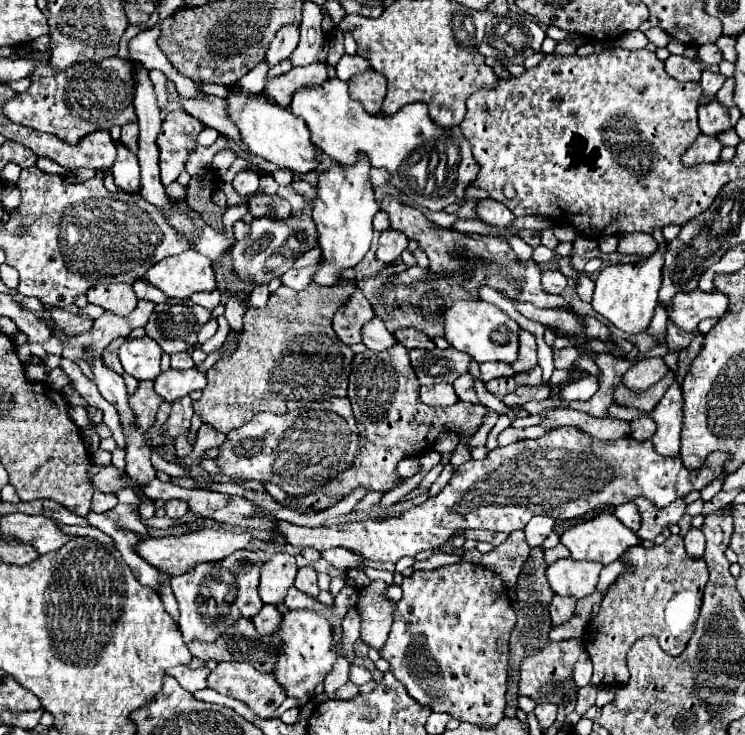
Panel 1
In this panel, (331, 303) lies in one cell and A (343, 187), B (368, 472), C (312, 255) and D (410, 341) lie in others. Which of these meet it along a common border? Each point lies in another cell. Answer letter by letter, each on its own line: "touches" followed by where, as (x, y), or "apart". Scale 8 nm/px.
A: touches (324, 285)
B: touches (348, 375)
C: apart
D: apart

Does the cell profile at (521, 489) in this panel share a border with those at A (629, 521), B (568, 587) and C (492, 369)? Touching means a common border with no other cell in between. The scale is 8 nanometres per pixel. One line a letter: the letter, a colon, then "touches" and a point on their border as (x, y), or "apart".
A: touches (621, 504)
B: apart
C: apart

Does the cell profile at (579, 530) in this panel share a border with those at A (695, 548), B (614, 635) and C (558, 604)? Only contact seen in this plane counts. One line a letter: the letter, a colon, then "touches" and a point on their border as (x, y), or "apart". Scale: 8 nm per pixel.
A: apart
B: touches (627, 550)
C: apart

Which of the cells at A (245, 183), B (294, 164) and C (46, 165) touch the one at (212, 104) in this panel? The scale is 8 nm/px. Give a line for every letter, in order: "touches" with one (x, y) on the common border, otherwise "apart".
A: apart
B: touches (235, 125)
C: apart

